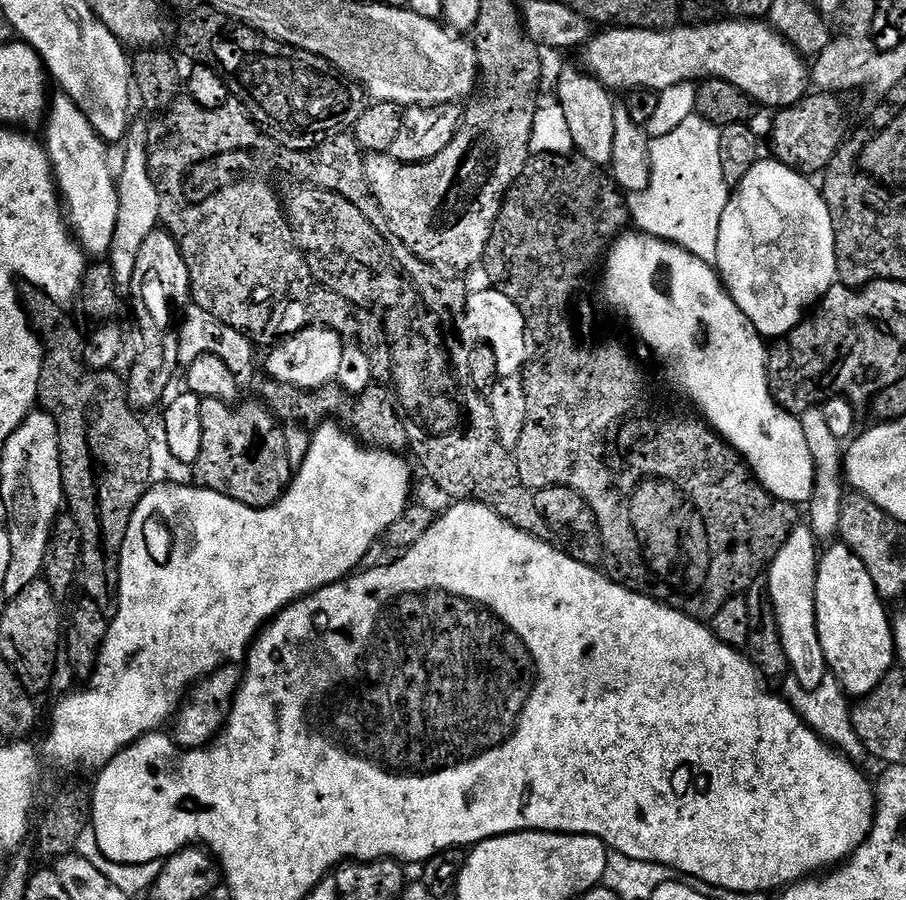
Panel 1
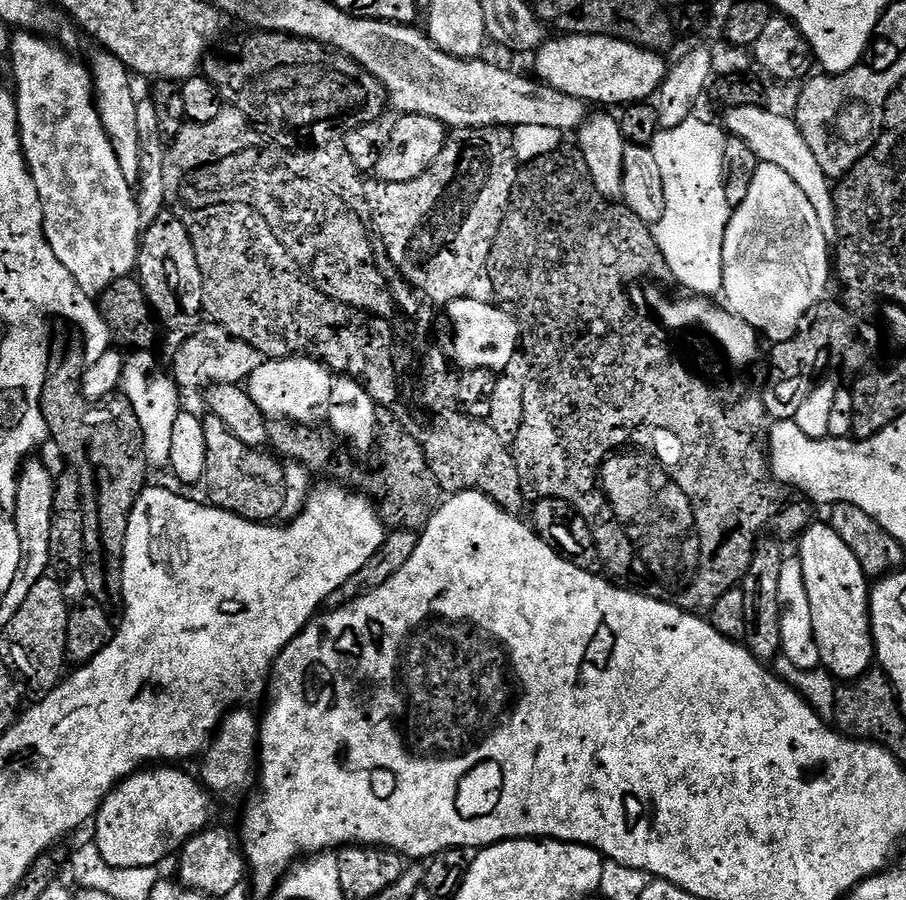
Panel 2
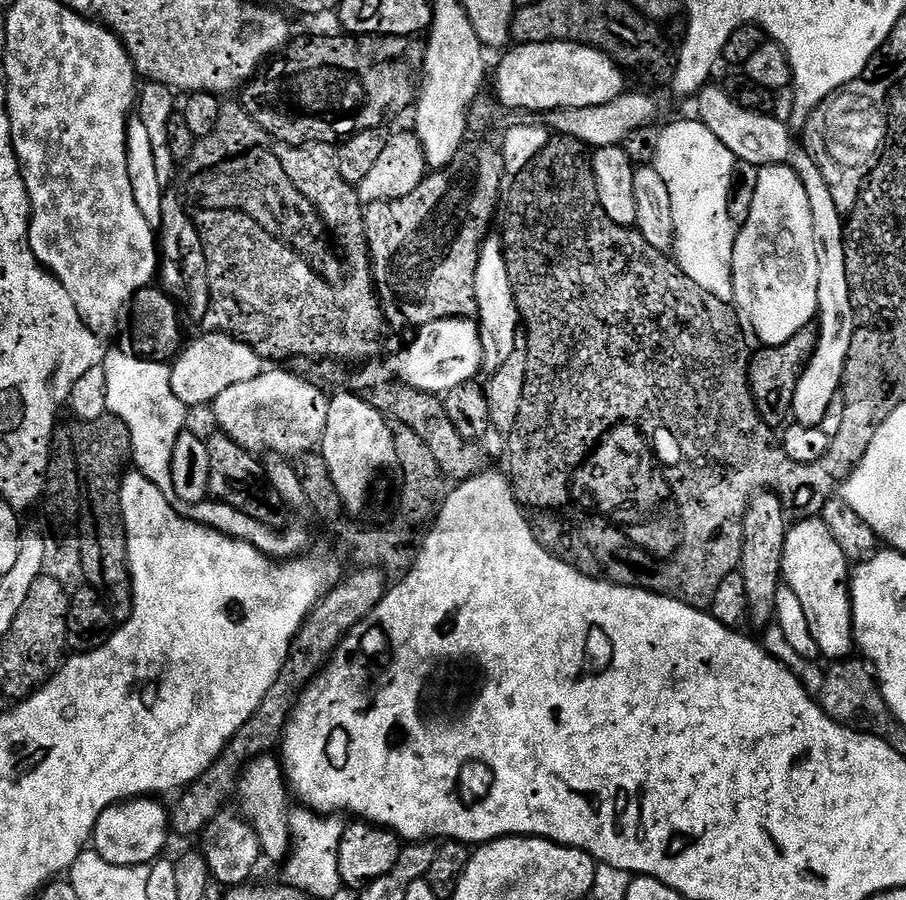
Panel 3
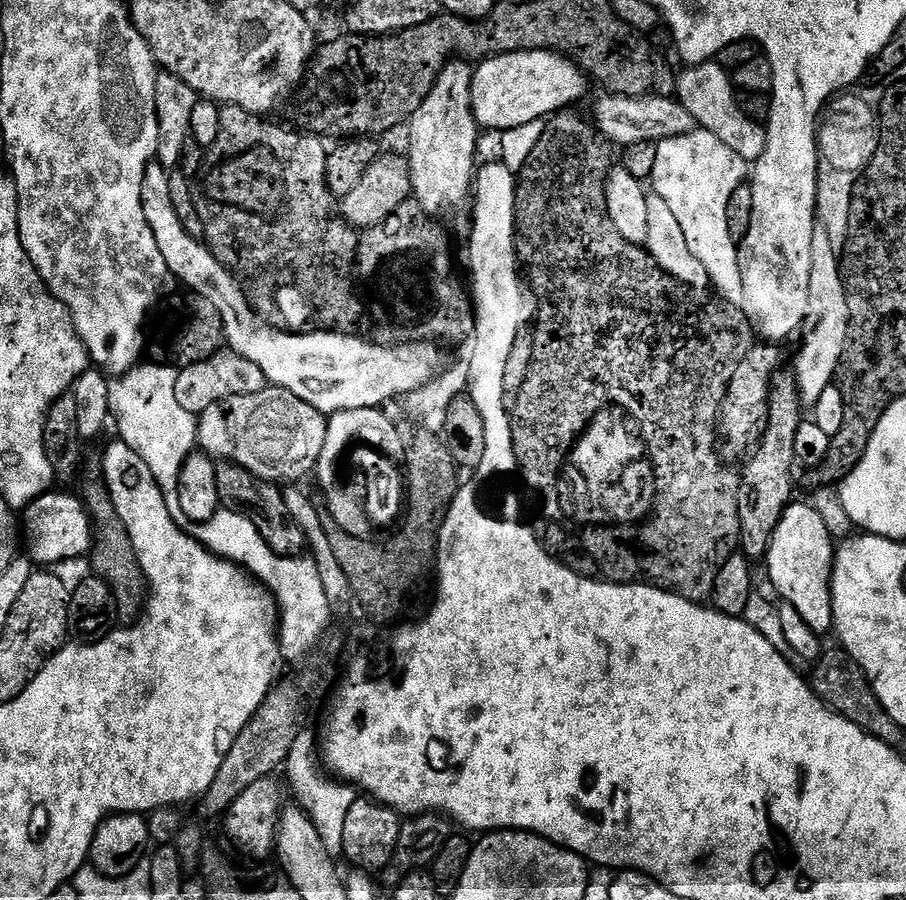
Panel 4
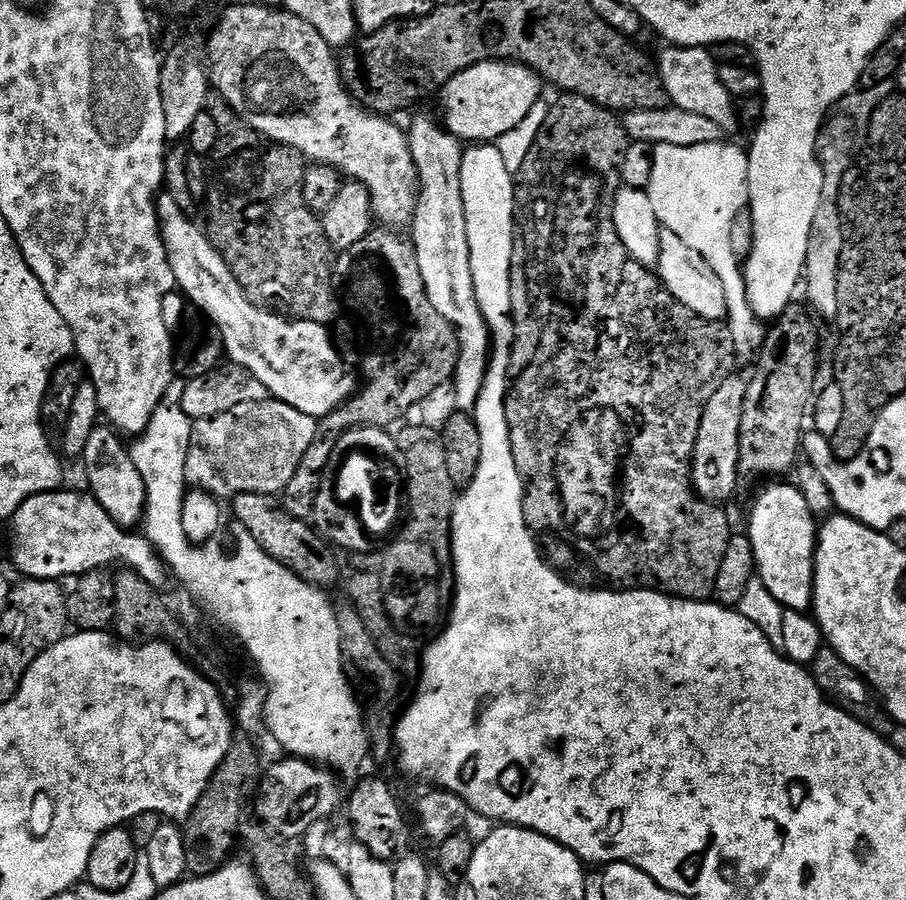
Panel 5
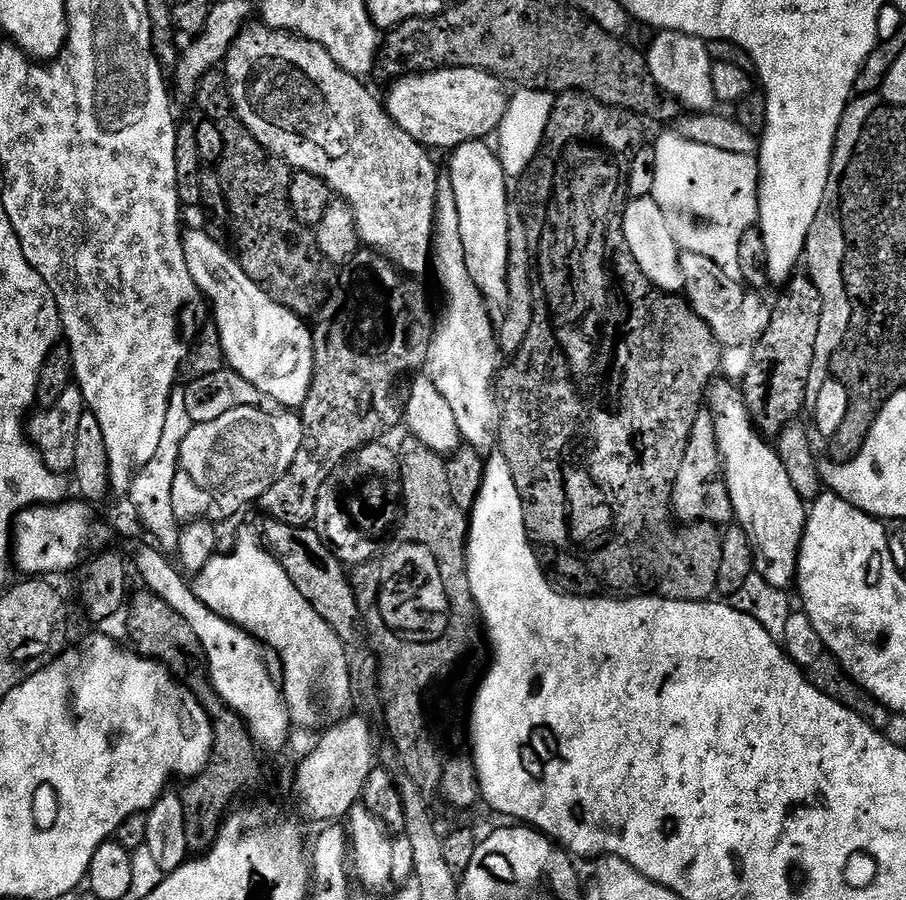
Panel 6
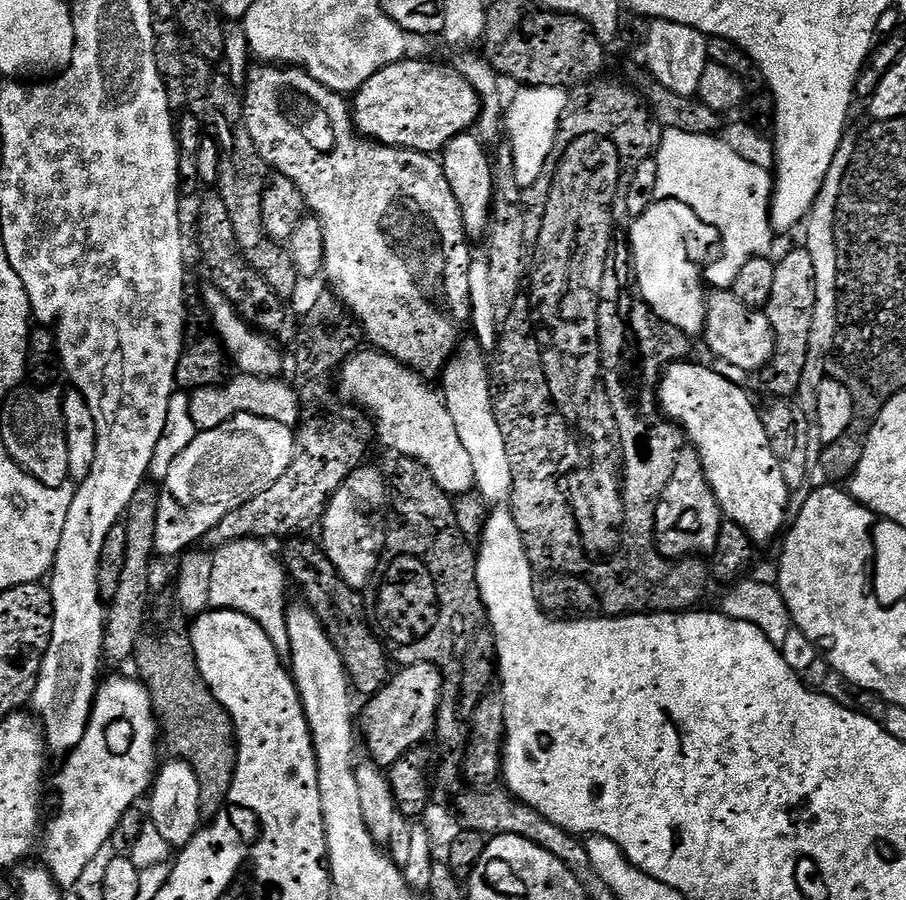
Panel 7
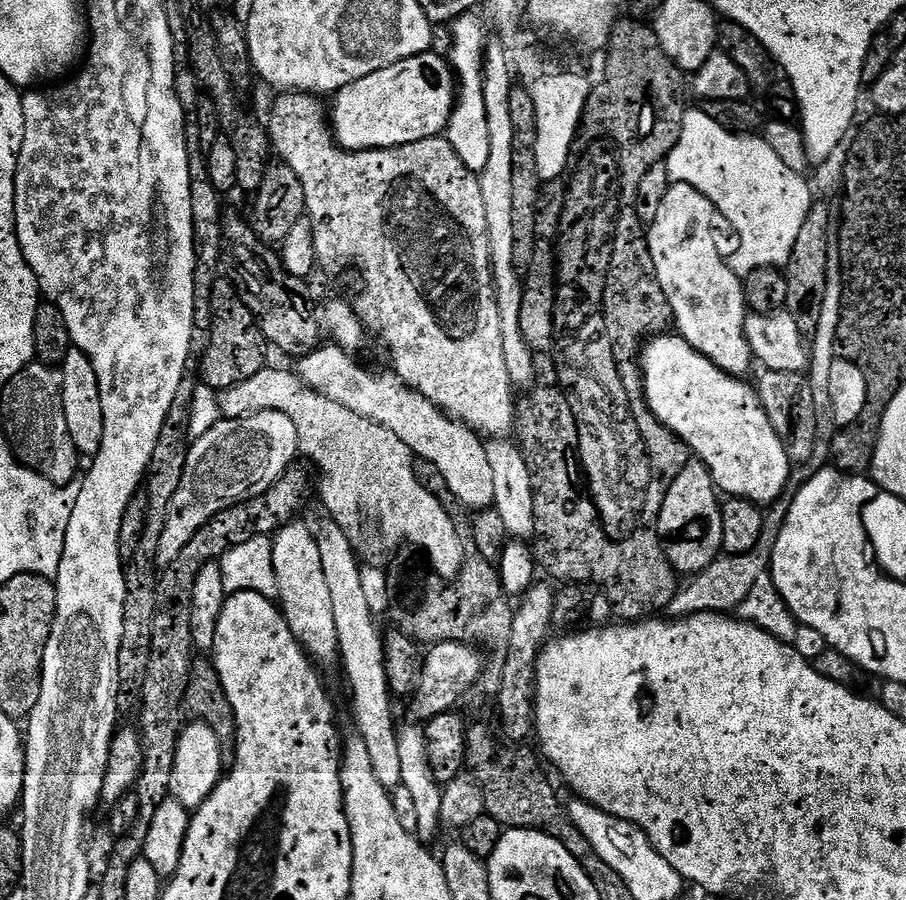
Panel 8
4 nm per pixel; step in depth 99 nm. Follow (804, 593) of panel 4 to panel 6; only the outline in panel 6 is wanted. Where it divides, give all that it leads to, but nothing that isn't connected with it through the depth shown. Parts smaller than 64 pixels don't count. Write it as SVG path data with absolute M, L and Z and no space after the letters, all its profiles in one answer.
M720 383L709 387L706 404L712 414L720 461L724 464L732 515L750 538L755 575L766 578L775 588L791 589L796 578L800 539L804 537L804 524L808 520L806 502L798 490L794 490L794 482L790 482L790 474L786 474L786 466L782 466L775 447L757 432L744 405L743 391L737 385L735 388L732 384Z

